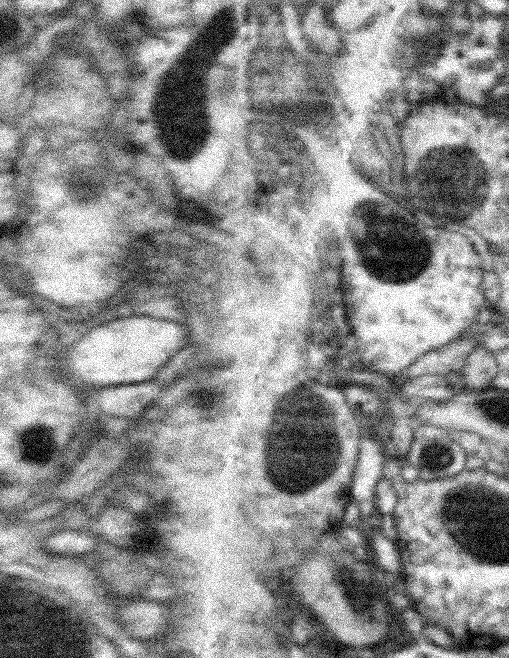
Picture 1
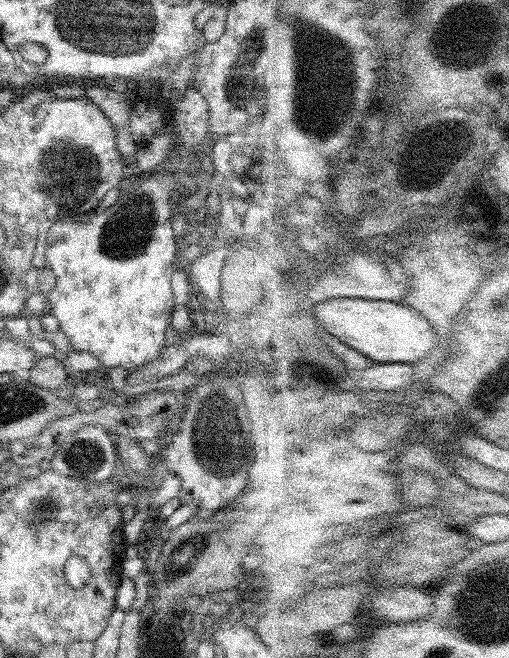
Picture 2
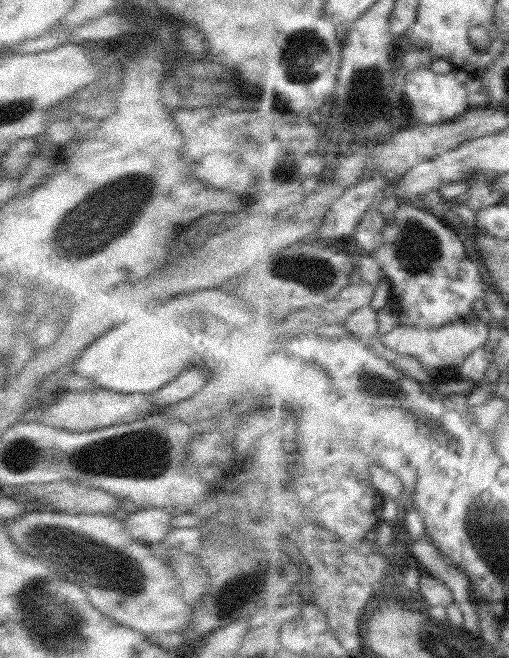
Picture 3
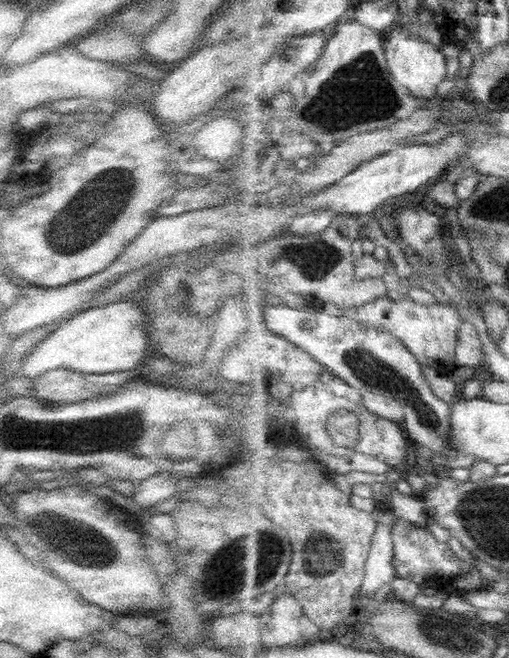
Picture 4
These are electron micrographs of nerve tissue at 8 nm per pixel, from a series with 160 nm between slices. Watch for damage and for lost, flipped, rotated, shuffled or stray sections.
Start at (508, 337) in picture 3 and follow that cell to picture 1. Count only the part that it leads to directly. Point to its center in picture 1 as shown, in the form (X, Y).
(481, 369)

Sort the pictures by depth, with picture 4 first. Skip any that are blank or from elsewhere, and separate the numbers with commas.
4, 3, 1, 2

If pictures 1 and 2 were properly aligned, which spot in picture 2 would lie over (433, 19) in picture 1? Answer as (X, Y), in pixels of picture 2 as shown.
(77, 4)

